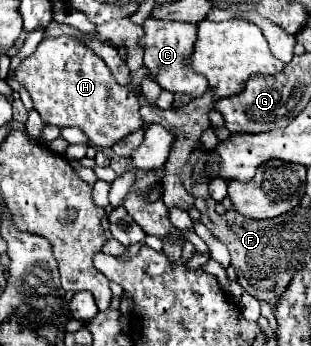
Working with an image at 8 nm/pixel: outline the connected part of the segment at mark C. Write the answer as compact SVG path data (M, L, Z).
M147 18L143 22L143 36L141 36L141 48L143 48L143 64L151 70L155 76L155 82L173 94L189 94L191 98L199 98L209 88L207 78L203 74L197 74L191 68L191 56L193 46L197 40L197 24L191 22L171 22L171 20L159 20L159 18Z

